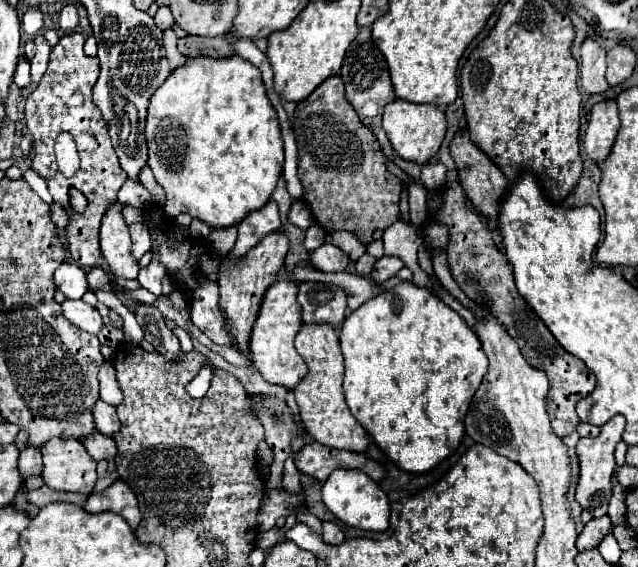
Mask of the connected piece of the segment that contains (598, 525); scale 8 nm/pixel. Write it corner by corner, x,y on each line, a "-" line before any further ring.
604,515
600,519
592,519
584,525
582,533
578,535
578,541
576,541
576,547
578,551
586,551
588,547
596,547
600,545
600,541
610,533
612,529
612,523
610,523
610,517

